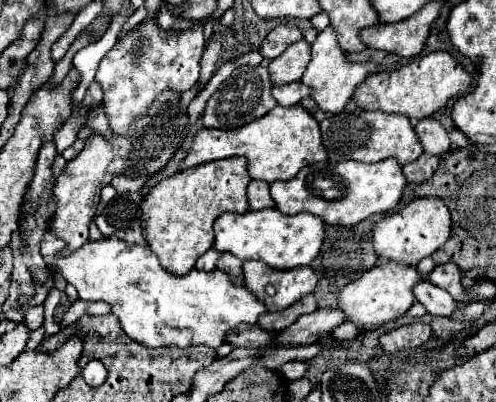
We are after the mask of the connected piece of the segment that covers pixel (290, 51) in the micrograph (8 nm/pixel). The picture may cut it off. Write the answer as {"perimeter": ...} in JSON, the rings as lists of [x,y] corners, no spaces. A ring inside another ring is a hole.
{"perimeter":[[[300,39],[296,43],[292,43],[280,57],[276,57],[268,65],[270,79],[276,85],[300,81],[308,63],[310,63],[310,43],[306,39]]]}

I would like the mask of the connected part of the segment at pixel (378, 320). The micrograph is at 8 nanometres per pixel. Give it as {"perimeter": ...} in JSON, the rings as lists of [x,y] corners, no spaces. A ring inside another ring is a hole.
{"perimeter":[[[382,259],[380,265],[362,273],[360,279],[348,283],[338,295],[338,307],[346,313],[348,321],[364,329],[376,329],[386,321],[392,321],[404,315],[414,303],[414,283],[420,283],[424,277],[416,267],[402,267],[402,263],[390,263],[390,259]]]}

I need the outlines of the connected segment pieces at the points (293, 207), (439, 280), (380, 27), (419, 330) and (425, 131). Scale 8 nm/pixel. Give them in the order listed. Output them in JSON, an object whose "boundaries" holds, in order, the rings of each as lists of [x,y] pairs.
{"boundaries":[[[[386,159],[370,165],[364,165],[360,161],[342,161],[336,165],[308,165],[294,179],[272,183],[270,193],[276,201],[276,207],[284,215],[308,211],[322,217],[324,223],[352,227],[374,213],[392,211],[402,199],[406,185],[408,179],[402,173],[402,165],[396,159]]],[[[444,263],[444,265],[436,265],[434,271],[428,275],[428,279],[438,285],[440,289],[448,291],[456,301],[460,303],[470,303],[472,299],[464,293],[462,287],[462,271],[458,269],[456,263]]],[[[430,1],[416,15],[398,23],[376,23],[362,31],[362,41],[372,49],[396,53],[400,57],[414,57],[422,51],[430,27],[438,17],[444,1]]],[[[412,323],[388,331],[380,337],[380,345],[386,353],[396,353],[410,347],[422,347],[432,337],[432,329],[426,323]]],[[[426,117],[426,119],[418,121],[416,133],[418,133],[418,139],[420,139],[422,147],[424,147],[424,153],[428,153],[428,155],[444,155],[444,153],[450,151],[448,131],[438,119]]]]}

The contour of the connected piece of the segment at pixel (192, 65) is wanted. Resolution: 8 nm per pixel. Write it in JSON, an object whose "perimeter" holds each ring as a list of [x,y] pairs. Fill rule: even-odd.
{"perimeter":[[[158,15],[120,35],[116,45],[102,57],[98,75],[94,77],[104,91],[102,107],[112,131],[118,135],[130,135],[132,123],[148,113],[148,107],[152,107],[162,91],[182,95],[184,91],[192,89],[200,76],[199,61],[204,42],[201,21],[190,21],[188,29],[168,33],[158,25]]]}

